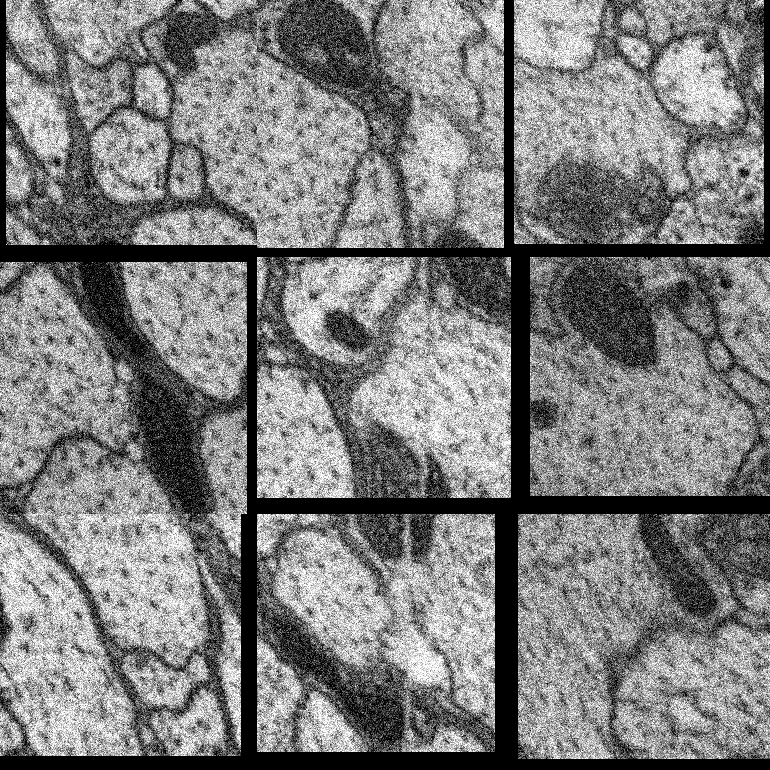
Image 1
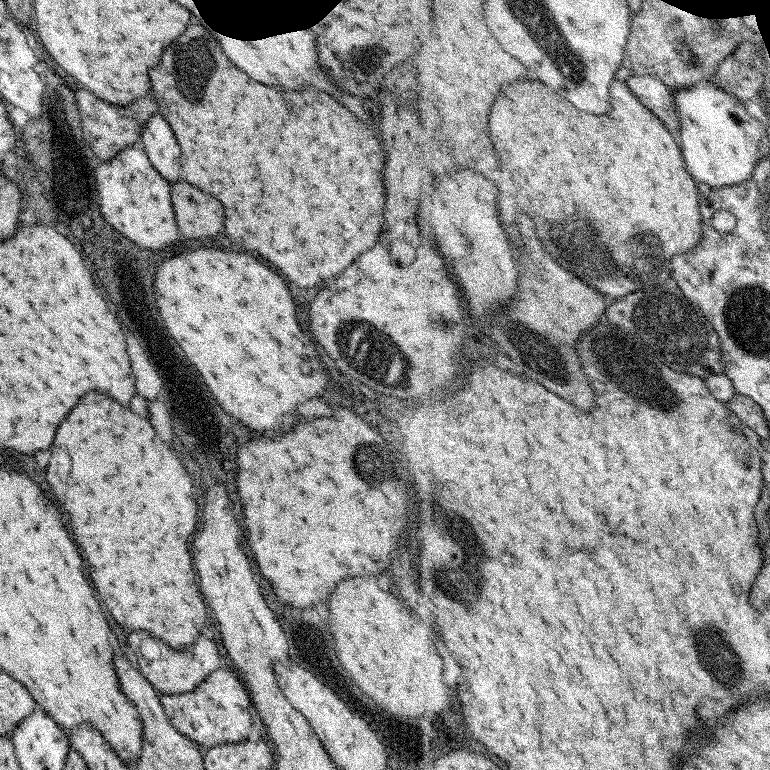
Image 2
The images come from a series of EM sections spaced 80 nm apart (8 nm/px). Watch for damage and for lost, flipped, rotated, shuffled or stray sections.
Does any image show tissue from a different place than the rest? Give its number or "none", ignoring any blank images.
none

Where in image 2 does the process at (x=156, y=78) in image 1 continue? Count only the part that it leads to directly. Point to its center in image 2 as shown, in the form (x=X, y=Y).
(x=156, y=138)

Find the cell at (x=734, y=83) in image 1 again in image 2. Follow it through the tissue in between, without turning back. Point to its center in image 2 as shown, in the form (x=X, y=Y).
(x=723, y=143)

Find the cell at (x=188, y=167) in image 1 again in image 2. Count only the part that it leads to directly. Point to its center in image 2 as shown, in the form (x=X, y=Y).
(x=199, y=216)

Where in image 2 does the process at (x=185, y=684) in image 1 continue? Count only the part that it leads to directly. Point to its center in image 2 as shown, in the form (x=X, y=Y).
(x=171, y=673)

